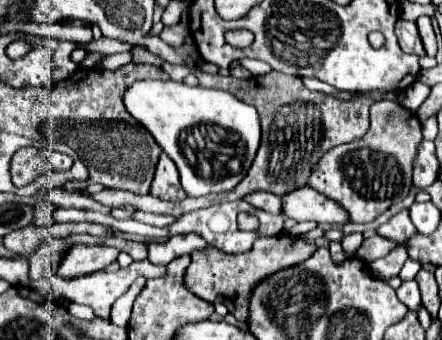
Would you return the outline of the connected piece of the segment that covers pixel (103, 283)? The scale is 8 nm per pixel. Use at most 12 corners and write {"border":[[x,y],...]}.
{"border":[[134,261],[114,273],[34,281],[42,295],[92,307],[110,319],[112,303],[138,275],[158,279],[166,267]]}

